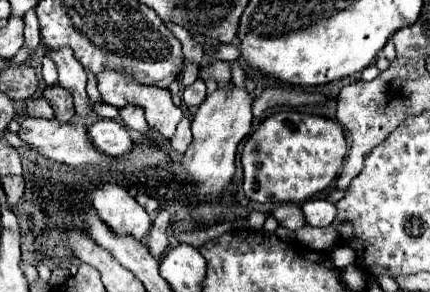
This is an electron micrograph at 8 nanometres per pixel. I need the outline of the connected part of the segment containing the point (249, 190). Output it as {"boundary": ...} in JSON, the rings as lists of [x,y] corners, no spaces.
{"boundary":[[[280,111],[260,123],[242,147],[244,193],[258,203],[304,203],[322,193],[346,159],[346,139],[340,123],[298,111]]]}

